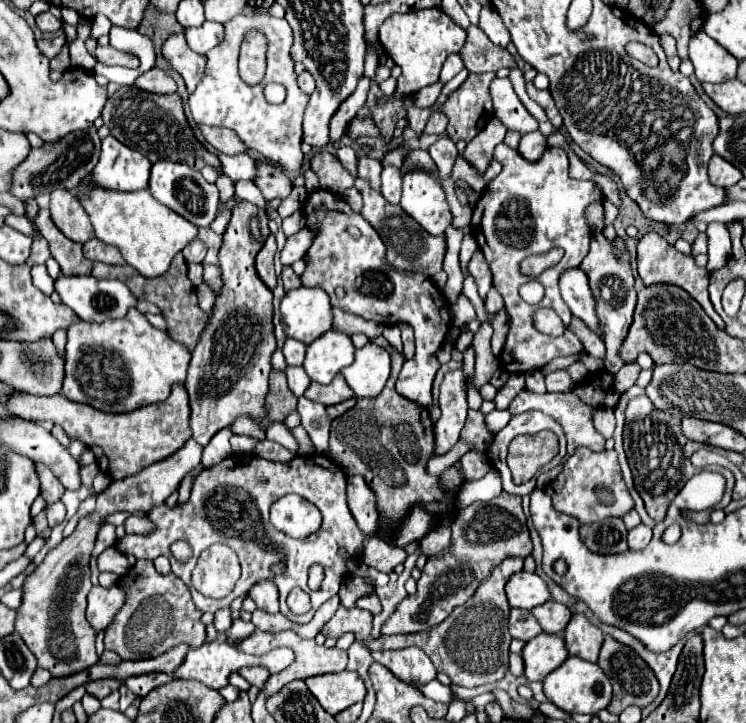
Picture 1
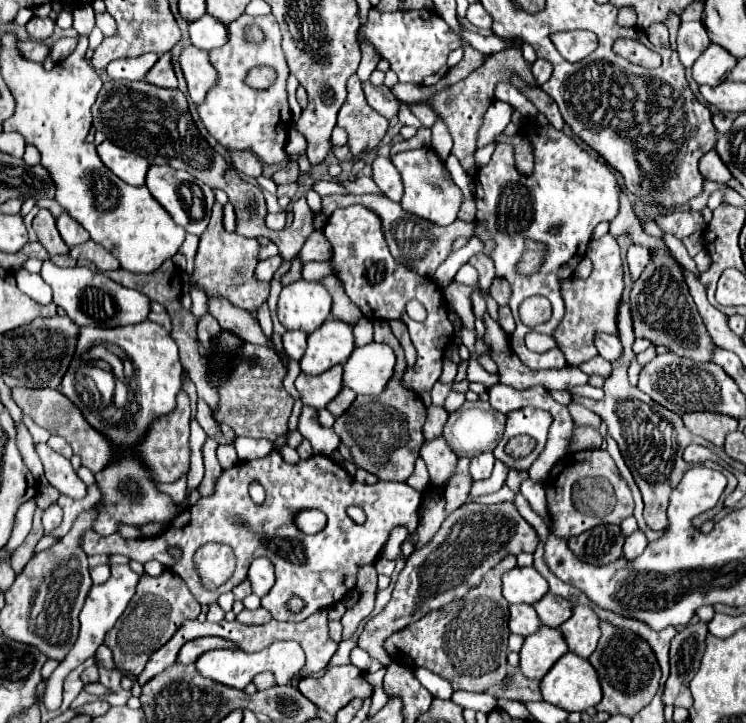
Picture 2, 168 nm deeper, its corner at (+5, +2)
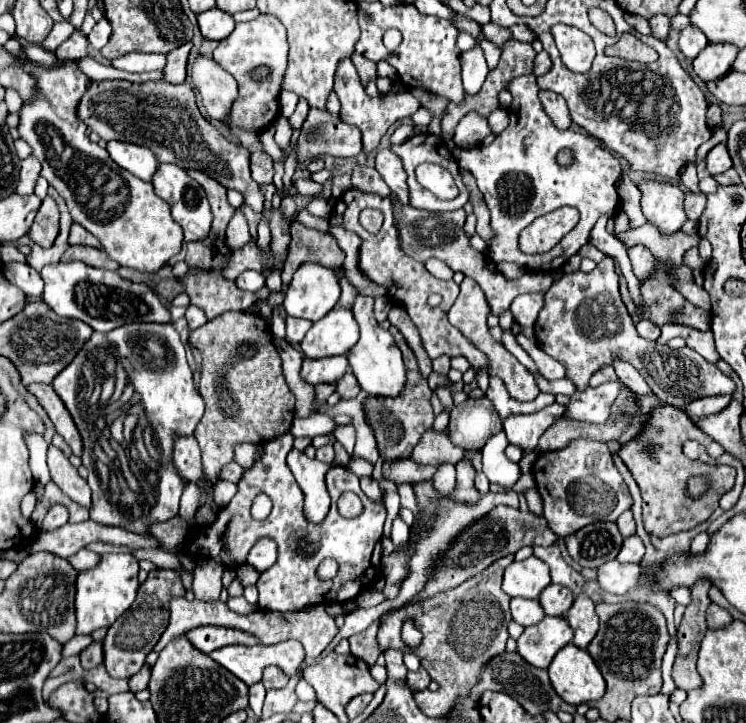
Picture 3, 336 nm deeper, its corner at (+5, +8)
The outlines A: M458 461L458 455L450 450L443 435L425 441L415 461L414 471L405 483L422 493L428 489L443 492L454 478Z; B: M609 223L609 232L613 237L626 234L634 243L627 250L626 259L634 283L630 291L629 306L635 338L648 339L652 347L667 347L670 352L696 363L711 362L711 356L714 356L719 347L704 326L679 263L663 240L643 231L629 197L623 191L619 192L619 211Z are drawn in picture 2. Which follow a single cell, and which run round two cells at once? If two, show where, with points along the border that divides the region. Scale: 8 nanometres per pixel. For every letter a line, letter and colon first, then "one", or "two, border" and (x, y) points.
A: two, border (419, 457), (425, 462), (429, 474), (428, 488)
B: two, border (634, 244), (646, 246), (652, 255), (648, 264), (633, 281)

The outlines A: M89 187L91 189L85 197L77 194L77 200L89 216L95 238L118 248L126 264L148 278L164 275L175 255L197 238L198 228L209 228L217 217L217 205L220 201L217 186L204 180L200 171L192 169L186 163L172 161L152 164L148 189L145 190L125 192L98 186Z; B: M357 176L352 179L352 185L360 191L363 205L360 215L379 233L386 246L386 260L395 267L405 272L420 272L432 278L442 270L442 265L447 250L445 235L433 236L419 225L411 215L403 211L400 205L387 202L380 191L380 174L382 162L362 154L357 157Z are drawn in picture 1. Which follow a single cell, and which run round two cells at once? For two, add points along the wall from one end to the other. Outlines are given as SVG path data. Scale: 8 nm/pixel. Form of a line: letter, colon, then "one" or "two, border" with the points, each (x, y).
A: two, border (148, 189), (162, 204), (174, 210), (197, 228)
B: two, border (358, 178), (368, 180), (379, 190)

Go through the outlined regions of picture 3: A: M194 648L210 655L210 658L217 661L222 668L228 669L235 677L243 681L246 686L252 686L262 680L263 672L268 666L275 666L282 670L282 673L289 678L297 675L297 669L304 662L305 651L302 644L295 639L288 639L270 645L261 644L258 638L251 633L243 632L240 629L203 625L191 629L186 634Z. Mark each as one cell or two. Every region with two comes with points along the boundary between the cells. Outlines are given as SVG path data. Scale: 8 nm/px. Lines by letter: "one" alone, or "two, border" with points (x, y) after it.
A: two, border (260, 644), (228, 644), (208, 653)

